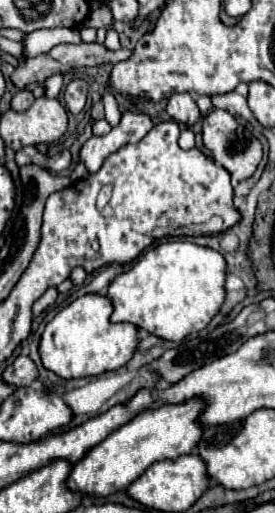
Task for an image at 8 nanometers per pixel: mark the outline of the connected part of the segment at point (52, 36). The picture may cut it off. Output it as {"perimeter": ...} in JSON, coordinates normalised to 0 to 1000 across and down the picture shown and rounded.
{"perimeter":[[[145,57],[95,64],[80,76],[80,103],[87,111],[131,111],[145,103],[167,103],[196,88],[218,84],[276,84],[276,57]]]}

